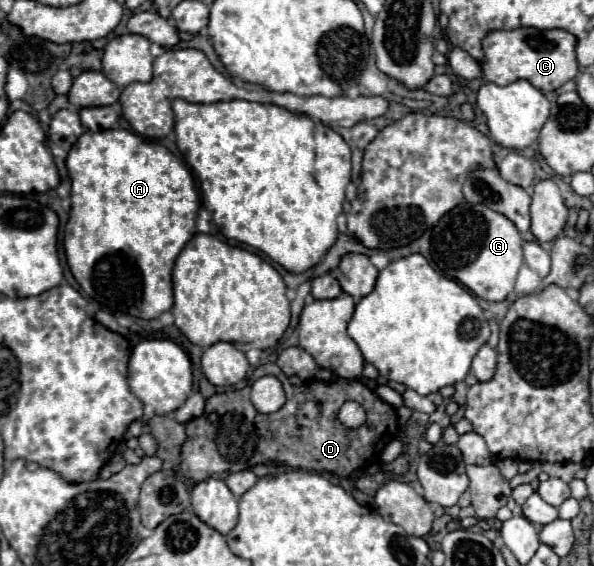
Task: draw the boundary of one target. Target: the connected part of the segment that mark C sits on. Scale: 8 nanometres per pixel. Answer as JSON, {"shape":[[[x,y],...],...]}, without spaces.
{"shape":[[[512,29],[512,31],[492,31],[484,37],[484,79],[496,85],[508,85],[518,79],[530,81],[542,93],[560,89],[566,81],[578,75],[576,61],[576,37],[564,29]]]}

